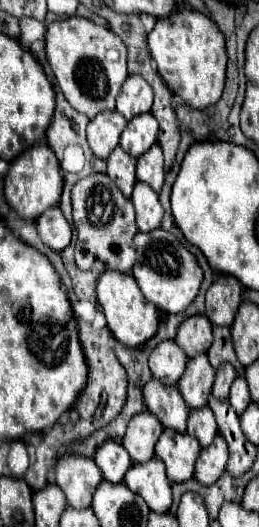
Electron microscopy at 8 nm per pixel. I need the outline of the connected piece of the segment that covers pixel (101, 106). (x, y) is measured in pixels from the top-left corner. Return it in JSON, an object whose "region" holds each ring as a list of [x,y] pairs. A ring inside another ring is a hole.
{"region":[[[73,16],[49,24],[45,40],[47,60],[67,102],[89,118],[105,110],[115,110],[121,84],[127,78],[127,50],[121,38],[87,18]]]}

